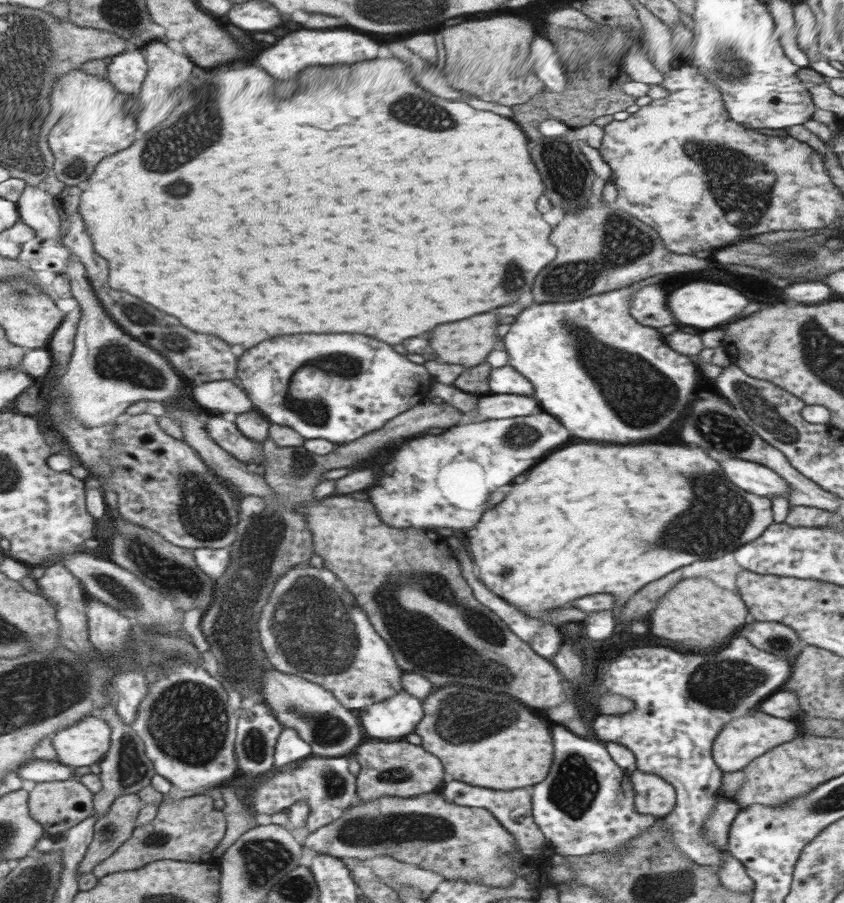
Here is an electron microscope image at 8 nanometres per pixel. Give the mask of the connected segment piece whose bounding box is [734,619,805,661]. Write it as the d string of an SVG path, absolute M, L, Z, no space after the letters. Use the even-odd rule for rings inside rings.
M749 619L734 636L744 636L756 648L776 656L787 657L791 661L801 654L805 646L795 629L779 622Z

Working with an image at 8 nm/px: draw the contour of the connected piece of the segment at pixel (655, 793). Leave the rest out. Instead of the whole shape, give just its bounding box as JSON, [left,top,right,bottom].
[630,770,677,819]

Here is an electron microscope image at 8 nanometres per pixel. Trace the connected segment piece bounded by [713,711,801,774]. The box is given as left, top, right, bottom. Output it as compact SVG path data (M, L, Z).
M762 711L752 716L746 714L725 724L724 730L713 745L713 756L724 774L742 771L759 756L773 751L778 745L792 741L796 733L801 733L801 726L795 720L770 716Z

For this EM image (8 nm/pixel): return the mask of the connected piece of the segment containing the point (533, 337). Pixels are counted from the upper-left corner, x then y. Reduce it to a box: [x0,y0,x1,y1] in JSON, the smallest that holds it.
[504,284,696,442]

